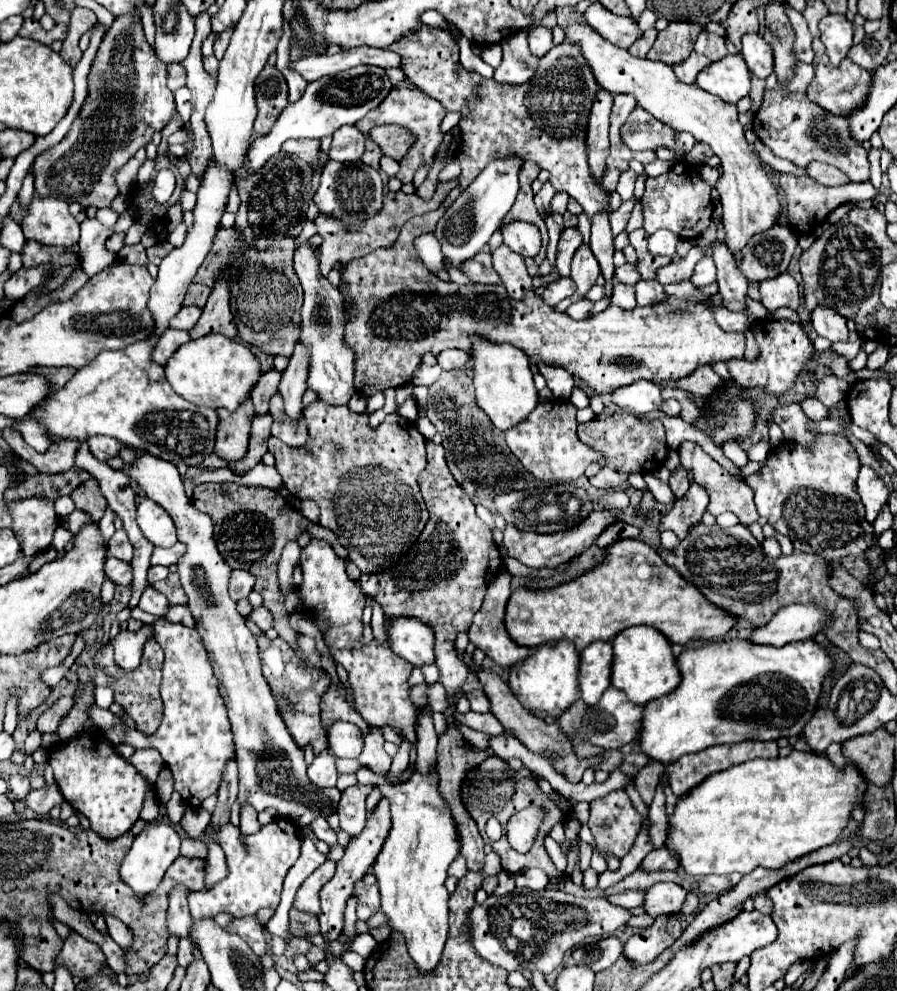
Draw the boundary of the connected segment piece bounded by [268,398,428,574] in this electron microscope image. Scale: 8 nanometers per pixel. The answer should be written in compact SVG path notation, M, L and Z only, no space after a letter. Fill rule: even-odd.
M320 398L308 404L304 412L310 436L302 448L292 448L274 436L268 440L268 450L276 458L276 470L292 496L298 496L300 500L312 498L320 506L320 526L334 530L344 548L358 548L348 550L348 558L366 574L378 572L378 568L384 568L384 558L404 552L406 546L416 542L428 520L418 486L418 476L426 466L426 440L416 430L414 422L408 422L398 414L392 420L384 420L378 428L372 428L368 426L366 412L356 414L348 406L328 406L326 402L320 402ZM336 446L342 446L344 454L334 454Z

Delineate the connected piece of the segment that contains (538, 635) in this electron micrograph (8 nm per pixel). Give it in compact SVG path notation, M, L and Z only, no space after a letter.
M628 538L608 546L602 562L570 582L550 590L518 586L504 614L506 632L518 646L534 648L548 640L570 640L578 652L592 642L612 640L618 632L636 624L652 626L672 644L686 646L688 642L722 638L734 622L734 616L704 602L700 590L666 566L654 548Z

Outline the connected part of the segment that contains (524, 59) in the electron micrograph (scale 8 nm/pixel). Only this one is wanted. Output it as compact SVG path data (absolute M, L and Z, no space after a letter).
M518 32L502 42L504 58L494 70L494 80L500 84L522 84L528 82L538 66L538 58L530 54L526 32Z

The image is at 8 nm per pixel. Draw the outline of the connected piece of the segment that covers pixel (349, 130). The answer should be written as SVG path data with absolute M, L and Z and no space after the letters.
M342 126L334 134L328 156L330 160L336 160L336 162L360 160L364 154L364 142L366 142L366 136L360 130L356 130L356 126Z

